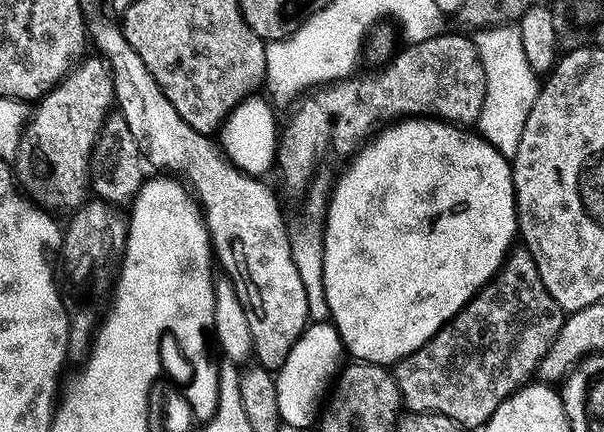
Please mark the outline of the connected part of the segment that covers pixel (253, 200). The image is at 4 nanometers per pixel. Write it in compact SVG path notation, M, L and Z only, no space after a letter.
M91 16L88 37L92 45L94 40L99 49L95 50L110 66L117 112L124 115L128 131L132 131L132 139L136 139L143 158L158 168L155 170L177 171L196 194L217 264L221 272L223 269L227 273L223 274L228 278L230 288L240 295L244 315L248 315L253 356L257 364L277 371L310 321L303 280L293 263L292 247L289 246L283 202L278 193L274 194L262 182L265 180L236 168L220 152L219 146L210 142L213 140L207 134L188 127L188 123L180 119L176 107L168 103L156 79L148 75L148 67L144 67L140 55L136 55L132 43L128 43L122 34L121 24L110 17Z

